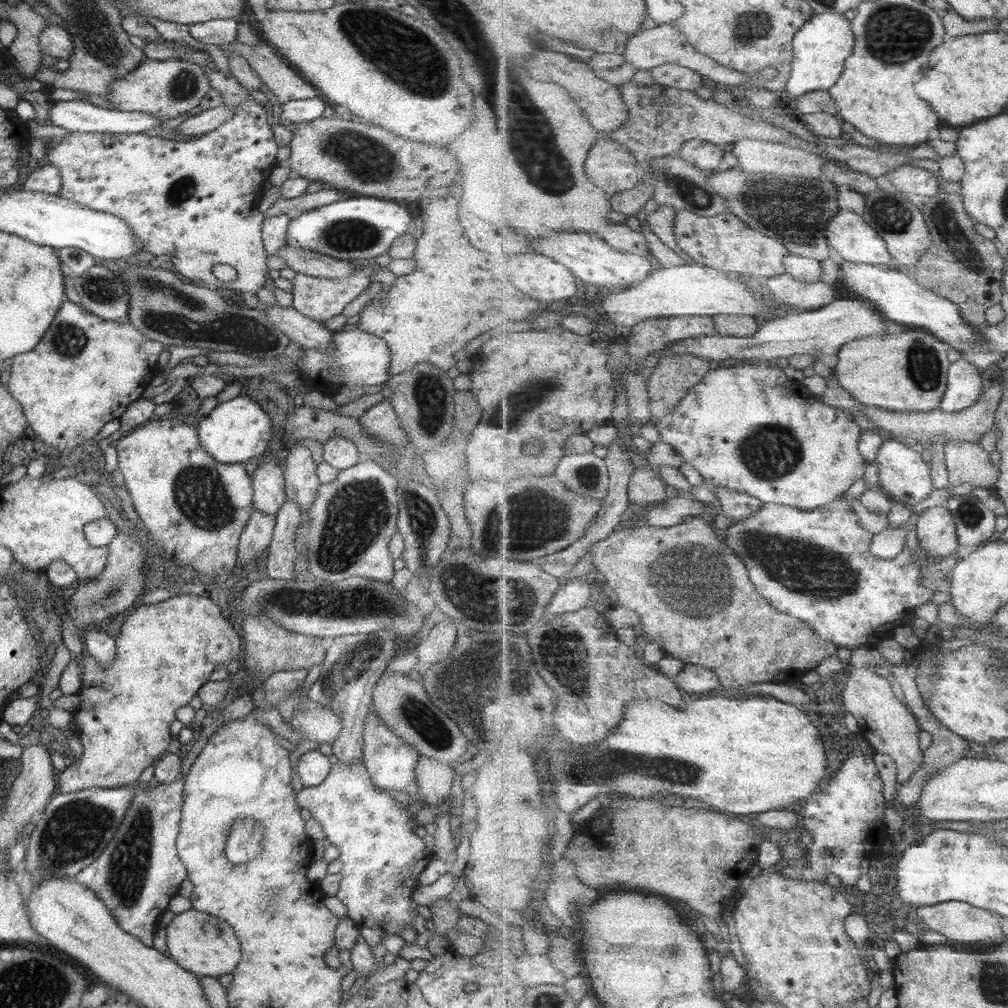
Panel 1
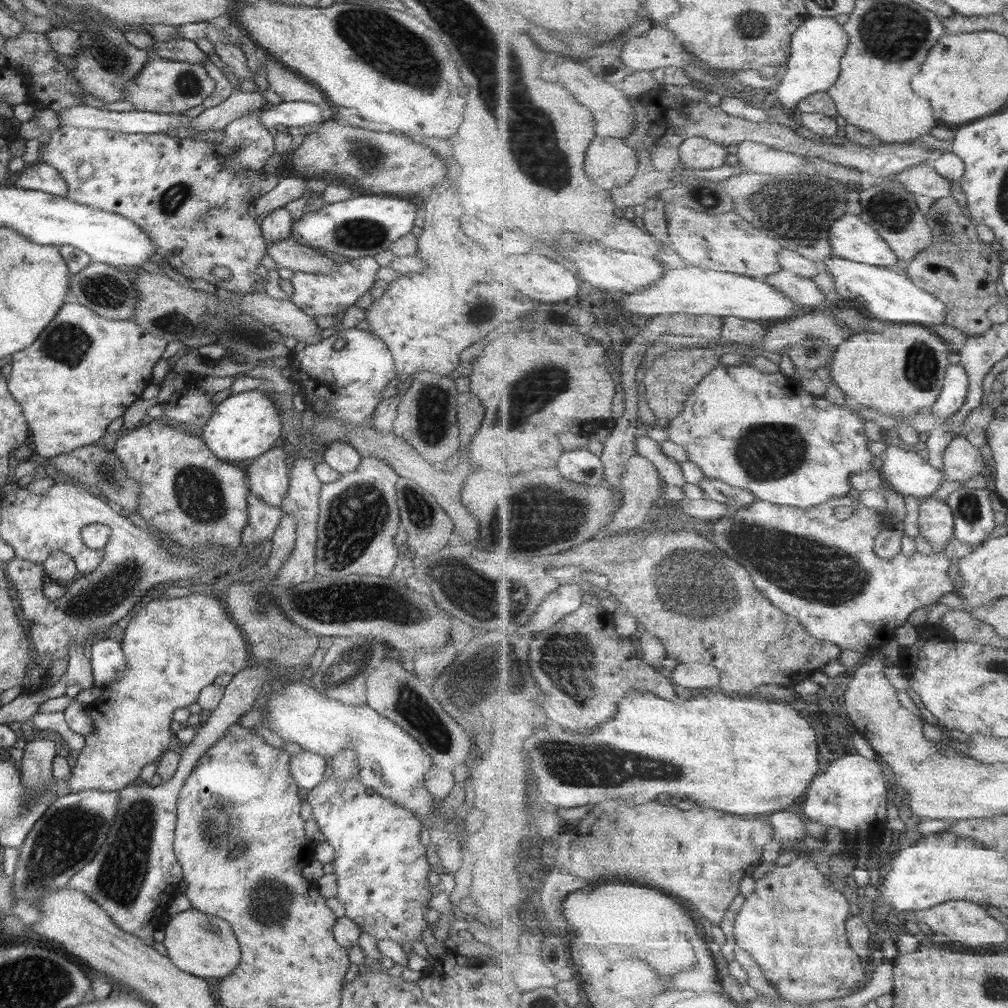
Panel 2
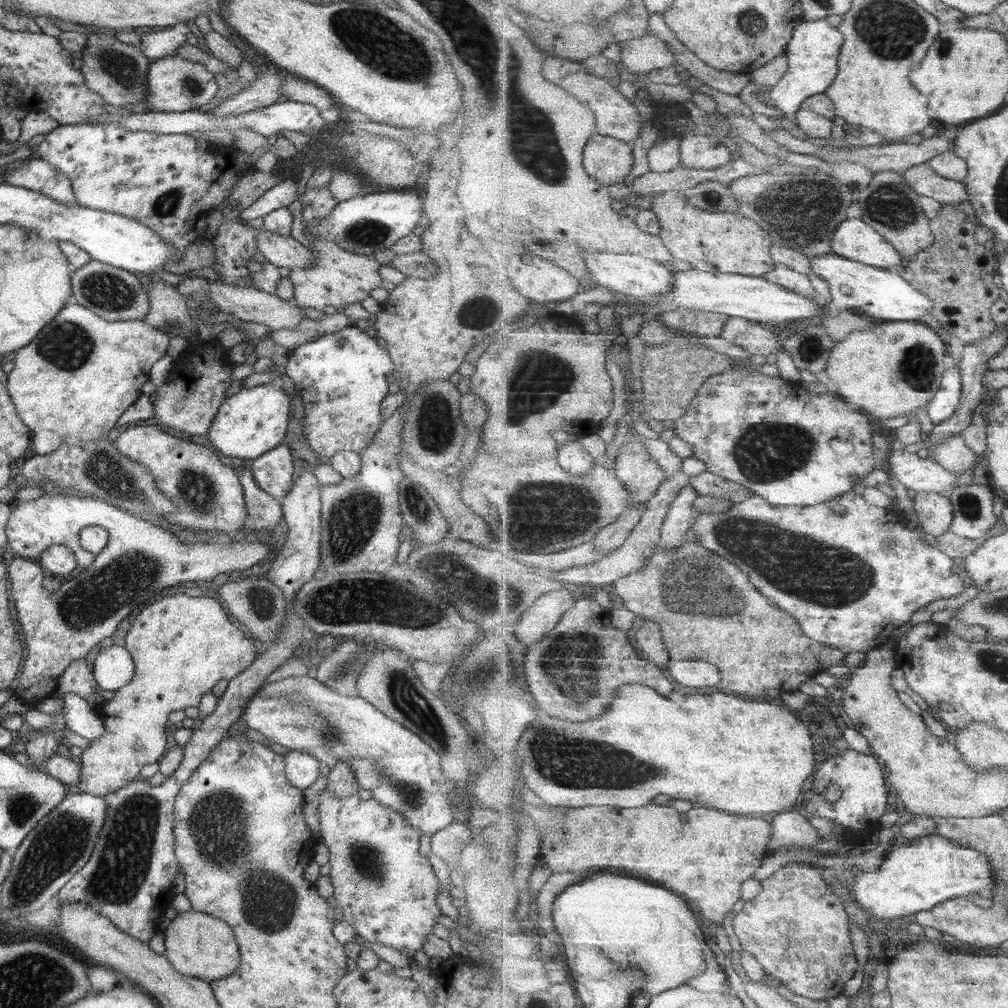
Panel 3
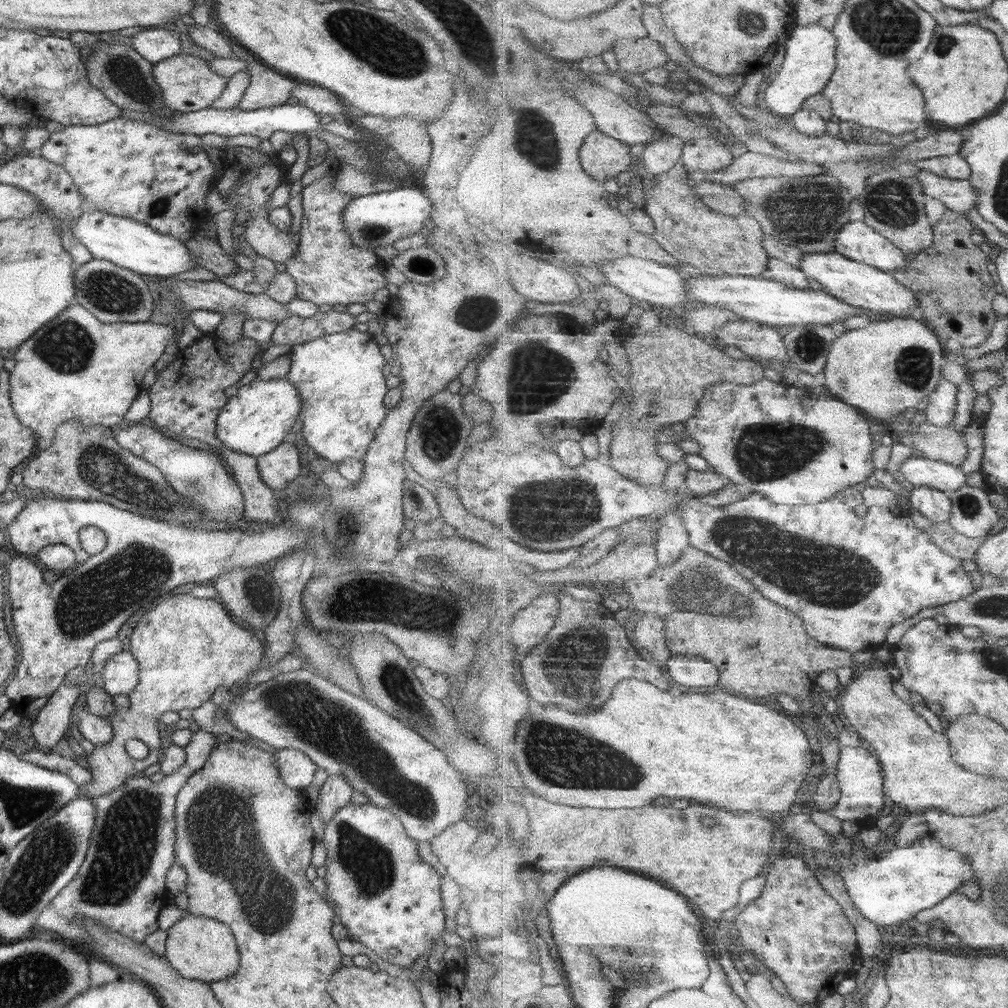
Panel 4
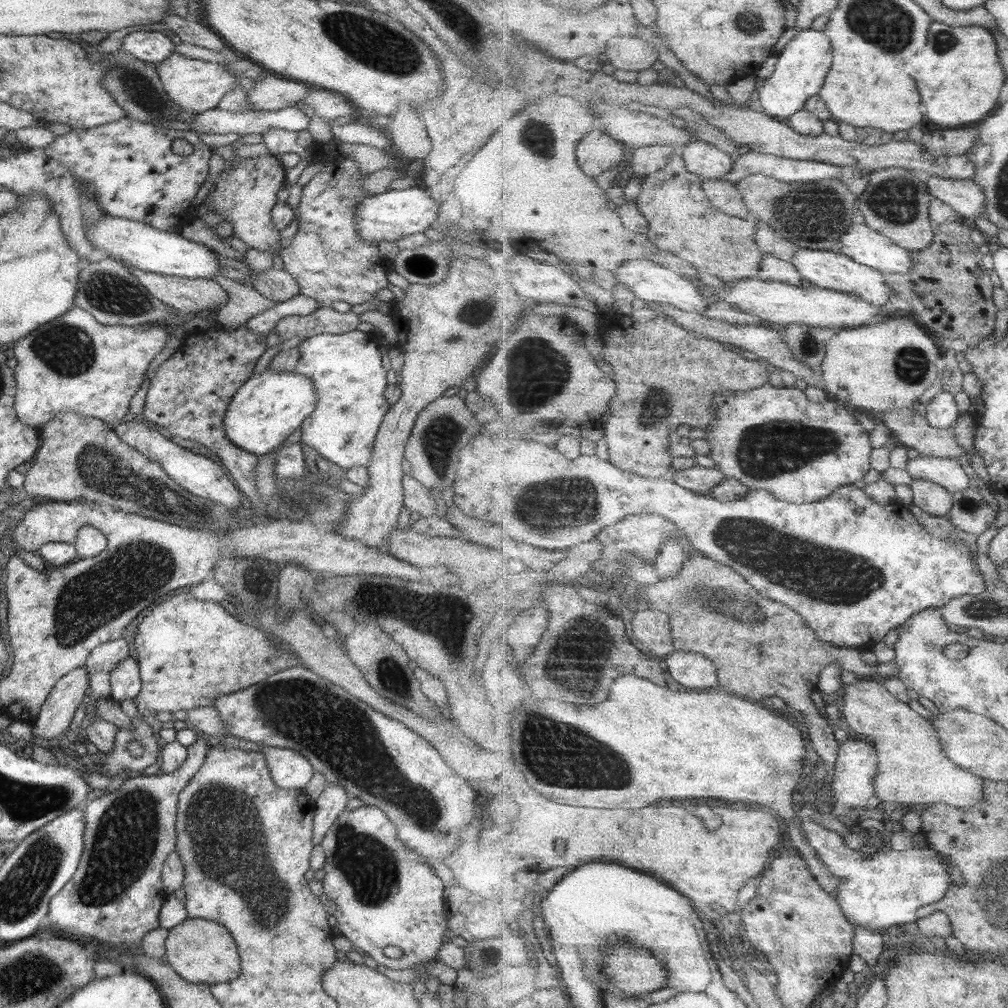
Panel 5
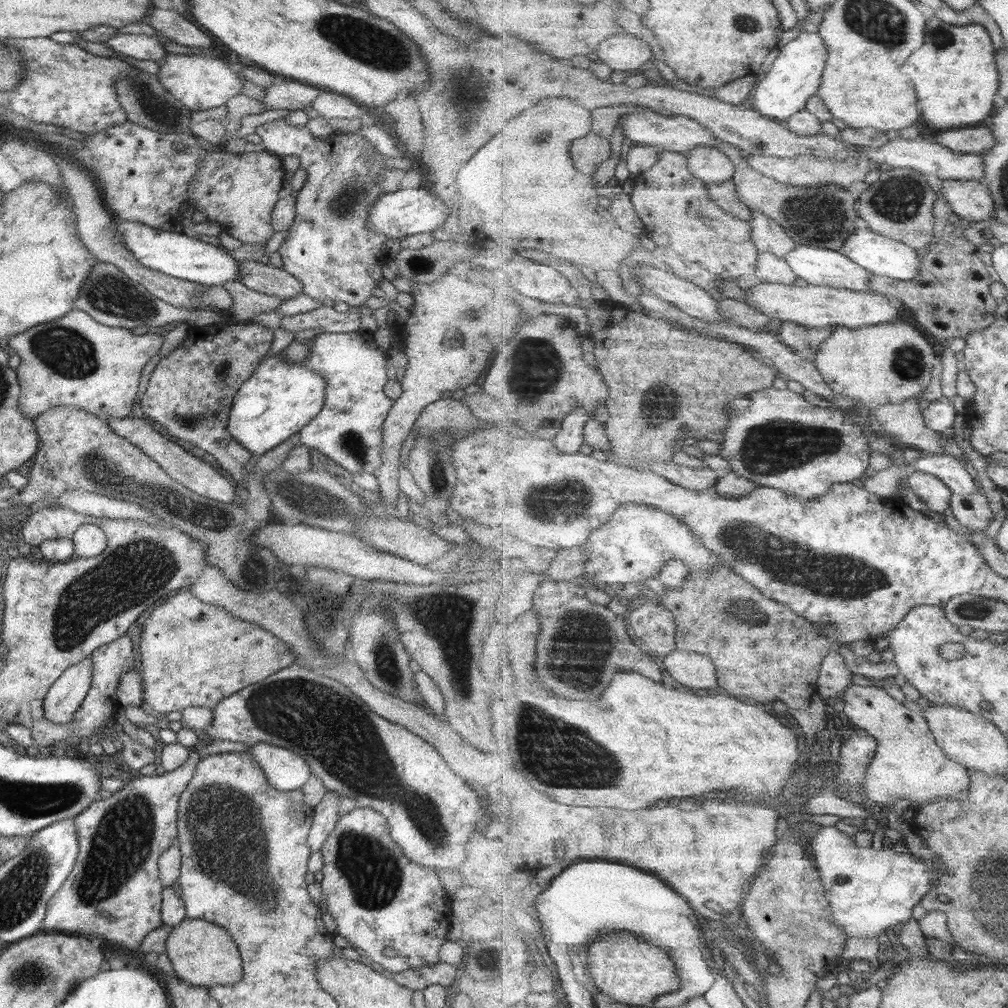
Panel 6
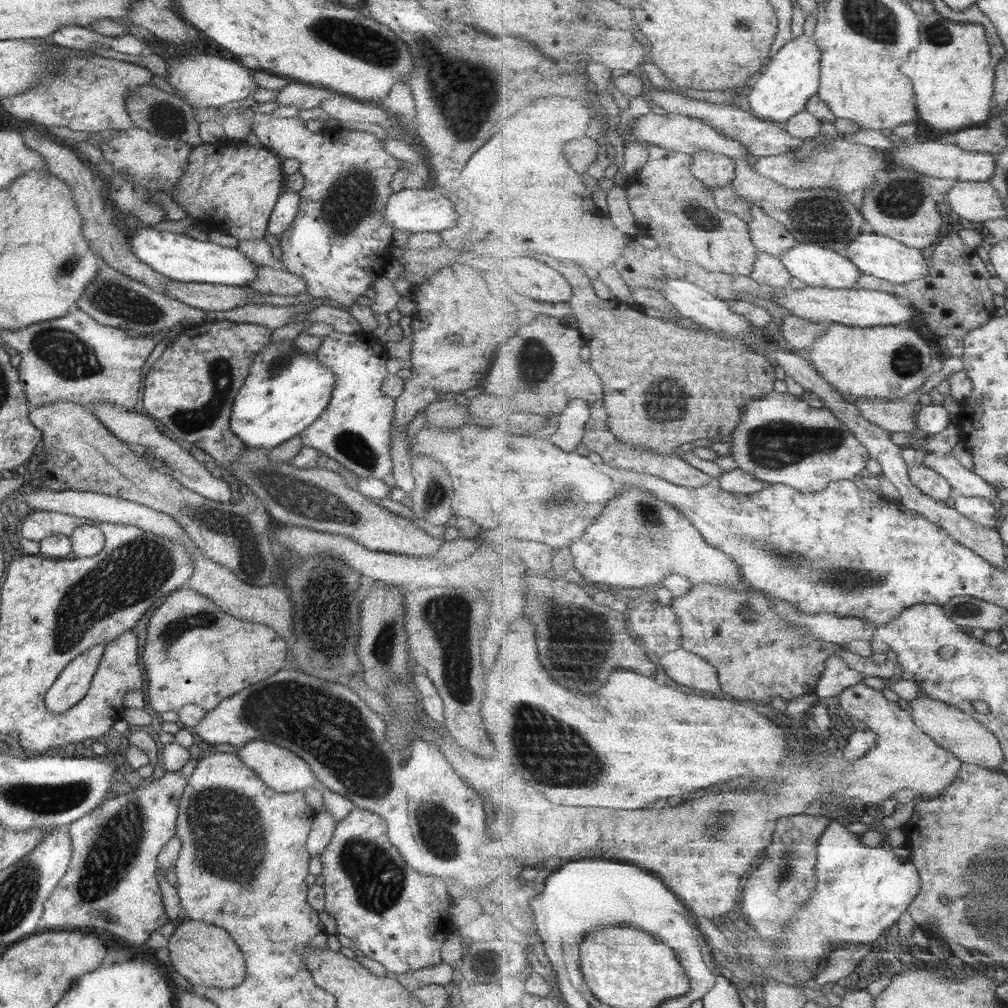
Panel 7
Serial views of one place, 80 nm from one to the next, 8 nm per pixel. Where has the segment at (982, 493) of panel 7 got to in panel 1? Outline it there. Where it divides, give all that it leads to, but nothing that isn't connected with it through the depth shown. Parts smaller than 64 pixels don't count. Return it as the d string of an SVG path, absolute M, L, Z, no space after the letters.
M893 439L889 441L883 441L878 450L878 454L875 460L878 465L878 478L880 489L887 494L892 500L896 500L901 504L907 505L912 508L919 502L923 502L926 498L929 498L929 494L935 490L933 485L933 473L932 466L927 466L927 462L921 458L921 452L914 444L908 443L902 439Z

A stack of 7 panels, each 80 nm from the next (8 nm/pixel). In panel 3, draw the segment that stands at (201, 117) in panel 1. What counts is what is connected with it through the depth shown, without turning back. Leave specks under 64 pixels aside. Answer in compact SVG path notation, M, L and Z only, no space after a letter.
M271 68L257 76L249 87L226 98L208 112L215 117L233 117L275 103L276 98L280 96L280 78Z

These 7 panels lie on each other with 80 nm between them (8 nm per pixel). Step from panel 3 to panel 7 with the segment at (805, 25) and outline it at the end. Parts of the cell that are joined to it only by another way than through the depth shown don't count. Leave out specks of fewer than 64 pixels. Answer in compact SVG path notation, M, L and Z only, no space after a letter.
M799 35L791 40L764 67L748 94L751 112L760 120L787 123L795 114L806 110L809 99L821 86L821 50L814 35Z

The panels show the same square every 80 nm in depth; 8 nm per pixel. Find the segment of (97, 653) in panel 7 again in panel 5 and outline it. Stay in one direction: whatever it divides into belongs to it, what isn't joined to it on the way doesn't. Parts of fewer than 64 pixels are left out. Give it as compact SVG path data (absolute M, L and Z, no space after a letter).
M79 666L64 674L51 689L48 698L42 703L32 734L53 740L71 727L73 712L88 688L87 669Z

